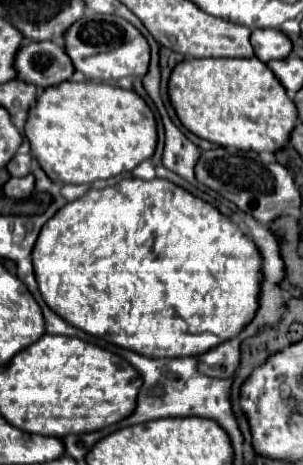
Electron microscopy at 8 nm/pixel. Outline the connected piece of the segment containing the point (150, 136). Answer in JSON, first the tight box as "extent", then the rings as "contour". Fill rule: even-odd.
{"extent":[25,68,157,184],"contour":[[[75,68],[73,76],[67,82],[47,88],[31,108],[29,120],[25,124],[25,134],[31,142],[35,158],[53,182],[93,184],[95,180],[107,180],[123,172],[131,172],[137,164],[153,156],[157,146],[157,120],[153,110],[135,90],[123,90],[115,85],[115,81],[87,78]]]}

